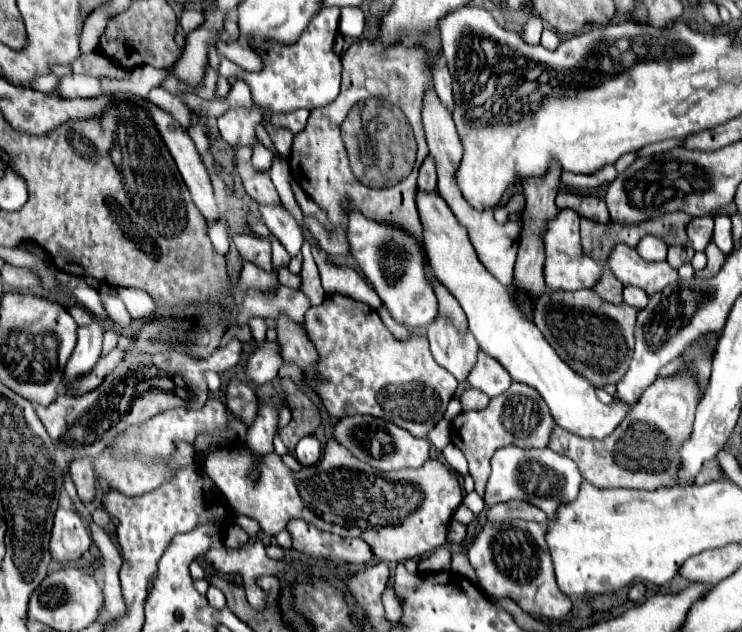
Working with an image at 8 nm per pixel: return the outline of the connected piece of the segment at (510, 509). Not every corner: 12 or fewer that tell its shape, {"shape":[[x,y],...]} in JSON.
{"shape":[[510,500],[488,510],[490,522],[534,520],[548,524],[540,508],[526,500]]}

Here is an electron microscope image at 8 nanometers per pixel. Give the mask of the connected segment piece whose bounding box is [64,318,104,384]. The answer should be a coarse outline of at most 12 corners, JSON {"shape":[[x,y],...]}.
{"shape":[[102,324],[78,328],[64,384],[86,376],[98,362]]}

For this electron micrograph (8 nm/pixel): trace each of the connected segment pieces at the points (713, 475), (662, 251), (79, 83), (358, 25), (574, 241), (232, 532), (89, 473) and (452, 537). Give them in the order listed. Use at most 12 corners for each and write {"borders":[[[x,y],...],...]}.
{"borders":[[[714,460],[700,472],[696,484],[712,482],[720,478],[720,466]],[[646,234],[638,246],[644,260],[666,260],[668,244]],[[62,78],[54,94],[72,98],[102,96],[98,78]],[[356,6],[342,8],[340,32],[360,36],[364,12]],[[578,214],[548,222],[544,280],[550,290],[592,288],[602,268],[580,248]],[[228,524],[224,542],[246,544],[248,532],[238,524]],[[74,460],[70,476],[82,502],[96,496],[90,460]],[[452,520],[448,542],[460,544],[466,536],[466,526]]]}

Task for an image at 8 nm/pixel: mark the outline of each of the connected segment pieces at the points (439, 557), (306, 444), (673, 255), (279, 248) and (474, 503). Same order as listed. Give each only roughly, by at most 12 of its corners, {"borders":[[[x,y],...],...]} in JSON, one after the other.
{"borders":[[[436,548],[418,564],[418,572],[450,570],[450,550]],[[304,436],[296,444],[294,456],[302,466],[320,460],[320,440]],[[670,246],[668,264],[680,268],[690,262],[694,248]],[[278,240],[272,242],[274,266],[288,266],[290,254]],[[470,492],[464,496],[464,506],[474,514],[480,514],[484,508],[484,500]]]}

